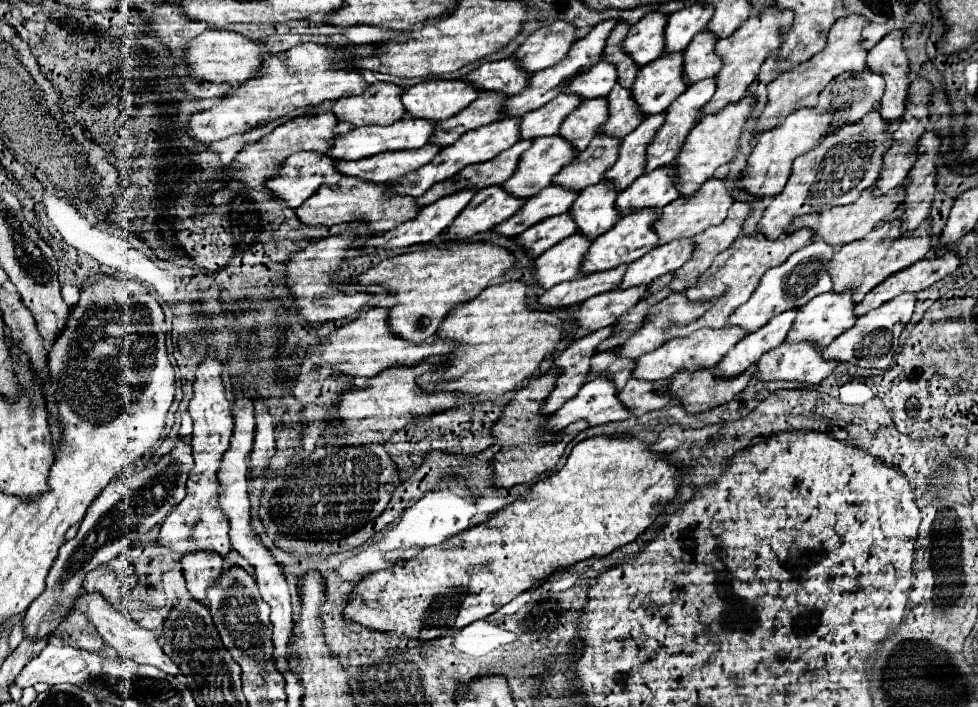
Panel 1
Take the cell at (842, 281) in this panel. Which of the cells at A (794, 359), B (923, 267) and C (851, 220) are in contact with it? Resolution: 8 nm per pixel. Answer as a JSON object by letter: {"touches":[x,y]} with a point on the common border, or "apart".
{"A":"apart","B":{"touches":[891,275]},"C":{"touches":[858,239]}}

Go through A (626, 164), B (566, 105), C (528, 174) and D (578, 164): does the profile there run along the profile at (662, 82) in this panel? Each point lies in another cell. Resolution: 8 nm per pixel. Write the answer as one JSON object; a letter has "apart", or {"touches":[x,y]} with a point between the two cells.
{"A":{"touches":[655,113]},"B":"apart","C":"apart","D":"apart"}

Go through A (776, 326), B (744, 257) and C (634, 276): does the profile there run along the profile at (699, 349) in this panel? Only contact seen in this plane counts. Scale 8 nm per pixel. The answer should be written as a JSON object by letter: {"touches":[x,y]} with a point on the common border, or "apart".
{"A":{"touches":[729,351]},"B":{"touches":[697,329]},"C":"apart"}

